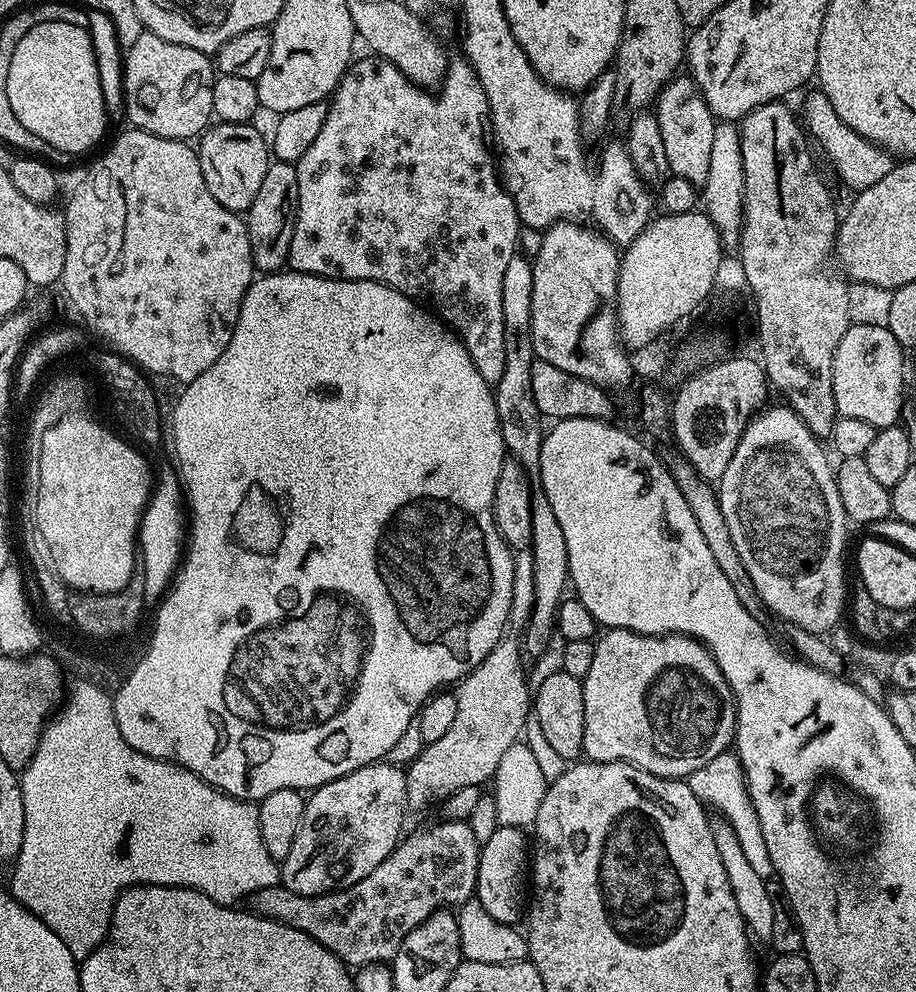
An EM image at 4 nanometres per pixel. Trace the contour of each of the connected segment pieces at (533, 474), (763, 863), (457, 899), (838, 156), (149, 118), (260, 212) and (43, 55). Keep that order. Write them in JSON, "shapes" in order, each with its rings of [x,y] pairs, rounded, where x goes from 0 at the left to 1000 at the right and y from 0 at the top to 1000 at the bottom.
{"shapes":[[[[571,256],[561,257],[557,260],[557,265],[552,267],[552,277],[548,280],[548,333],[552,353],[552,373],[548,373],[548,381],[539,388],[539,398],[550,455],[570,470],[570,474],[574,474],[581,491],[581,513],[579,514],[581,551],[579,555],[583,563],[583,615],[570,638],[570,657],[573,662],[592,660],[597,655],[603,641],[605,645],[608,640],[609,611],[611,606],[617,604],[618,594],[622,589],[618,542],[614,538],[614,529],[609,527],[609,522],[605,519],[604,512],[600,511],[600,502],[596,502],[590,485],[592,446],[596,439],[596,427],[590,418],[587,408],[583,406],[583,392],[579,390],[579,369],[586,362],[579,333],[582,304],[581,262],[572,259]]],[[[796,756],[784,760],[784,764],[775,764],[771,772],[762,772],[758,780],[749,784],[753,796],[763,804],[765,810],[772,813],[778,820],[787,819],[789,830],[800,835],[810,853],[812,864],[819,869],[820,875],[828,882],[838,885],[844,882],[841,860],[836,858],[836,848],[832,846],[832,833],[828,833],[828,821],[823,817],[823,808],[817,799],[812,787],[812,777],[802,757]]],[[[481,828],[459,835],[450,841],[444,840],[414,873],[404,877],[400,885],[386,889],[380,895],[368,895],[366,899],[335,903],[310,894],[309,890],[290,893],[275,900],[274,918],[281,923],[289,923],[321,938],[338,942],[338,946],[356,954],[356,958],[360,958],[360,962],[379,972],[381,977],[392,978],[402,972],[424,972],[434,962],[444,942],[463,929],[469,921],[481,915],[501,914],[519,902],[524,850],[510,828]]],[[[889,89],[879,97],[873,117],[883,138],[889,143],[891,141],[905,163],[910,167],[916,179],[929,191],[928,193],[949,191],[977,168],[973,154],[950,144],[948,140],[930,131],[928,127],[924,127],[915,119],[910,107],[894,89]]],[[[158,30],[146,42],[146,46],[138,49],[135,61],[135,111],[139,124],[145,129],[153,129],[177,139],[209,142],[217,138],[228,128],[231,116],[231,83],[234,65],[228,53],[217,52],[207,46],[194,46],[190,42],[181,42],[181,38],[172,38],[172,34]]],[[[298,160],[290,171],[290,179],[286,179],[286,188],[277,204],[269,215],[273,252],[275,253],[275,268],[281,275],[291,276],[305,274],[314,265],[314,253],[323,227],[323,201],[325,200],[325,175],[322,165],[313,165],[311,161]]],[[[41,22],[41,26],[23,38],[20,46],[15,46],[15,58],[11,58],[7,96],[11,98],[11,111],[15,111],[15,119],[20,119],[33,135],[41,135],[46,143],[59,147],[66,155],[98,152],[112,139],[114,128],[120,124],[99,31],[76,22]]]]}

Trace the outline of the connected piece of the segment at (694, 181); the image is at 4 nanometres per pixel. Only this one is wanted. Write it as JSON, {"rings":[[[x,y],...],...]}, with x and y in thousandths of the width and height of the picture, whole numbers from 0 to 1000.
{"rings":[[[754,76],[735,77],[734,82],[722,91],[714,112],[718,119],[718,131],[723,131],[729,173],[740,179],[749,179],[749,183],[762,192],[767,191],[775,175],[775,151],[784,122],[771,107],[764,88],[755,82]]]}

